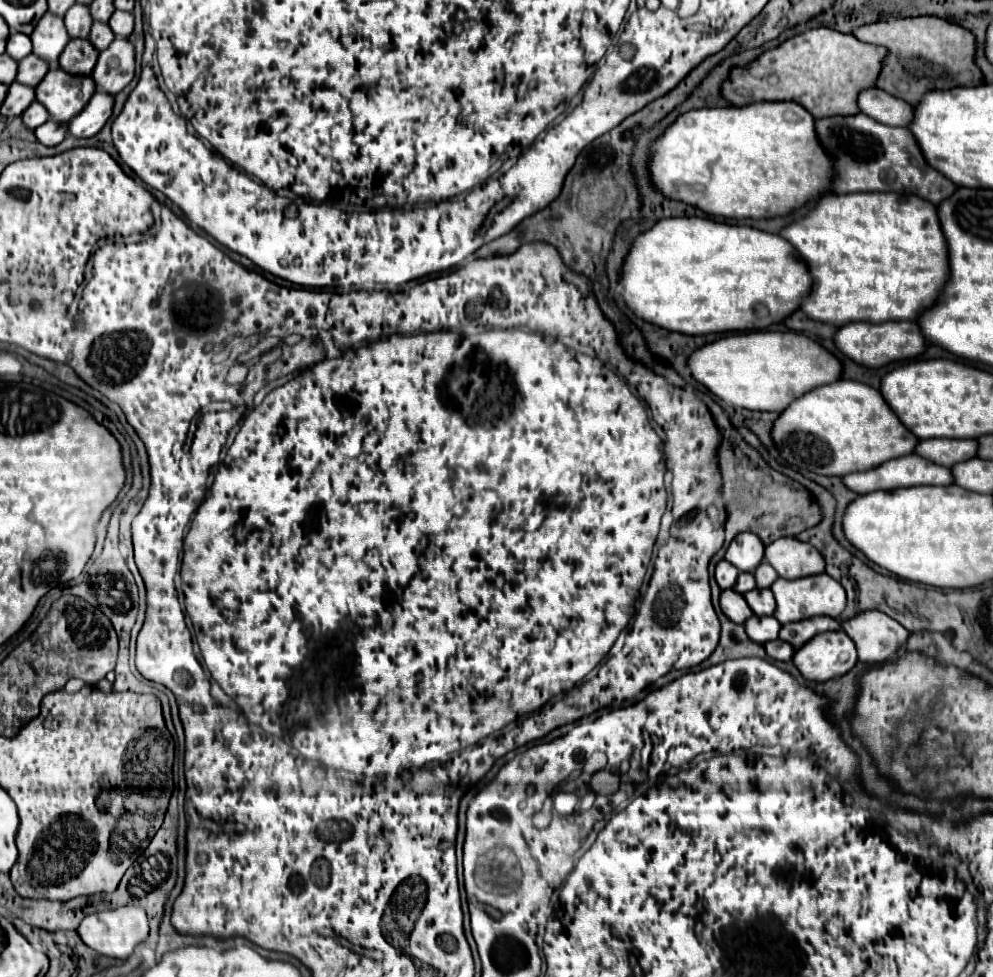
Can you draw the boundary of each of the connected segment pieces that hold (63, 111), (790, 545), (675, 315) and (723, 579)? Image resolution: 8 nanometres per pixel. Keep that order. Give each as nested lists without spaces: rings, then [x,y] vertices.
[[[50,69],[34,91],[36,101],[46,107],[52,121],[68,123],[94,95],[94,83],[90,83],[88,77],[66,75],[62,69]]]
[[[782,537],[766,545],[764,559],[782,579],[798,579],[824,571],[822,555],[808,543],[802,543],[794,537]]]
[[[702,217],[662,219],[652,229],[640,233],[632,241],[618,277],[622,301],[642,321],[684,335],[754,331],[780,323],[798,309],[798,299],[806,295],[806,287],[810,287],[810,275],[806,275],[806,265],[794,255],[790,243],[754,227],[726,225]]]
[[[720,561],[716,565],[716,583],[720,585],[720,589],[730,589],[736,583],[738,577],[738,569],[734,565],[730,565],[728,561]]]

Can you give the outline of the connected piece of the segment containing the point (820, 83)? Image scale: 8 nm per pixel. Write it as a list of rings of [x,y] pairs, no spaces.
[[[808,29],[778,47],[766,49],[744,67],[736,67],[720,85],[720,95],[732,105],[746,105],[754,101],[790,101],[800,103],[812,117],[820,115],[856,115],[856,95],[862,89],[874,87],[880,63],[886,49],[866,45],[854,35],[844,35],[834,29]]]

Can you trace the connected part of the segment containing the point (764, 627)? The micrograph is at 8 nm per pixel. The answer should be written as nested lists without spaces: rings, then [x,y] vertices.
[[[752,615],[746,621],[744,627],[746,627],[746,633],[750,635],[750,639],[754,639],[760,645],[764,645],[768,641],[778,639],[778,631],[780,631],[782,625],[774,617],[758,617],[758,615]]]

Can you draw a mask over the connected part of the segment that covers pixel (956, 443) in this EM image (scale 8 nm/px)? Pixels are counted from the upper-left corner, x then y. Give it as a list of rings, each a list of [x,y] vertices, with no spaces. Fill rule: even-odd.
[[[922,439],[918,441],[914,453],[932,463],[952,467],[954,463],[976,457],[974,447],[974,439]]]

